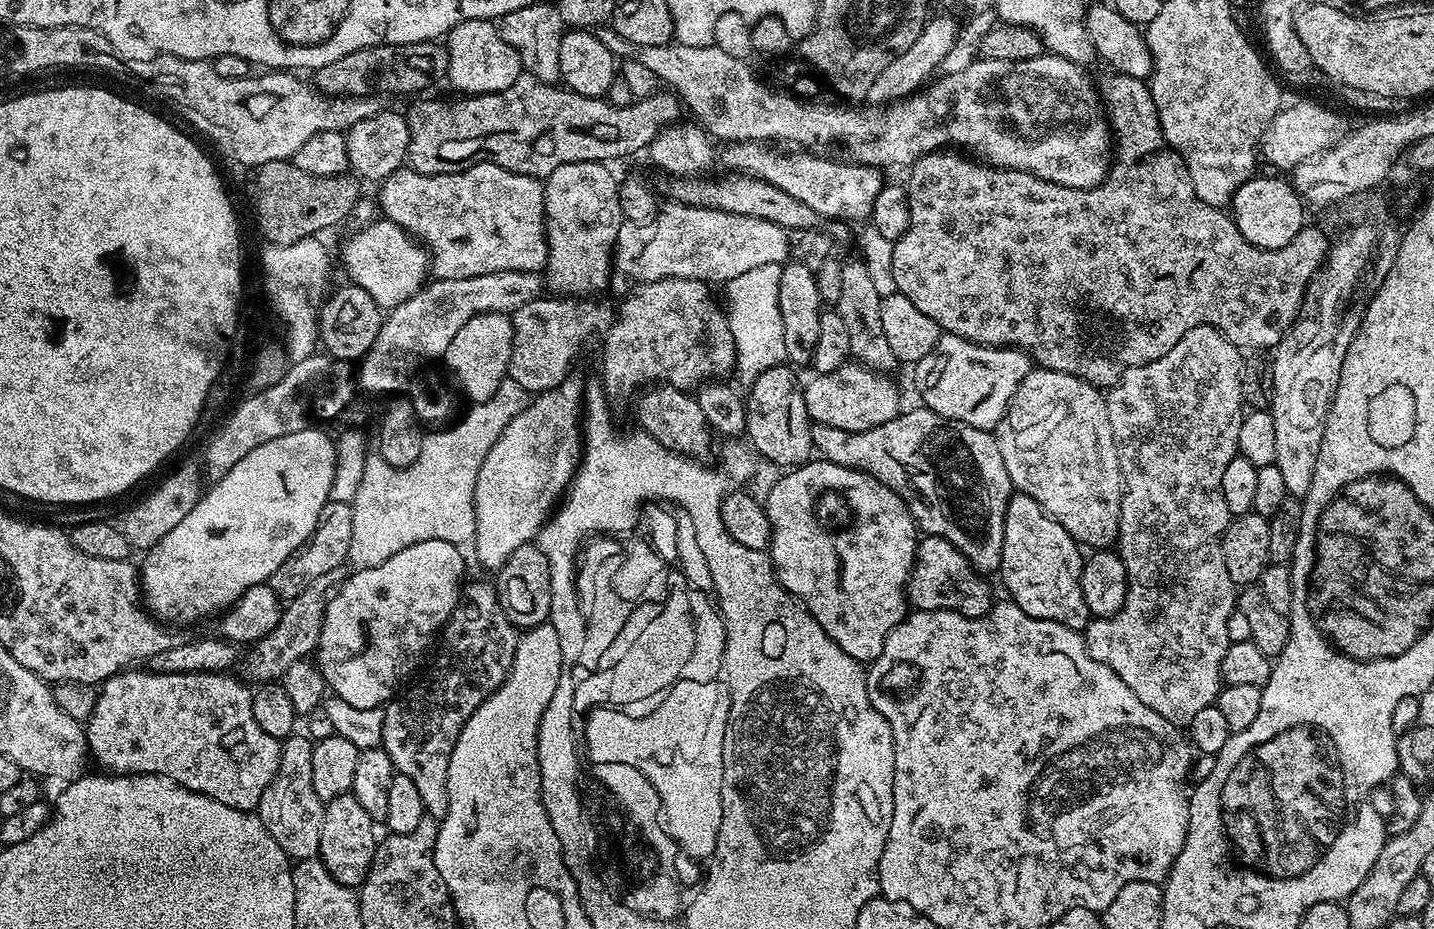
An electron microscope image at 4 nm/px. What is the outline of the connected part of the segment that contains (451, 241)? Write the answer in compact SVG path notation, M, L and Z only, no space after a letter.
M475 164L464 168L461 172L447 172L446 174L434 174L427 176L421 172L415 172L410 166L405 166L390 174L379 185L380 200L378 208L383 219L392 220L402 230L406 230L416 240L419 240L428 250L430 257L430 272L437 280L446 278L478 278L478 274L494 274L495 272L540 272L548 262L548 239L544 233L544 185L537 177L523 176L520 172L511 172L502 166L493 164Z

